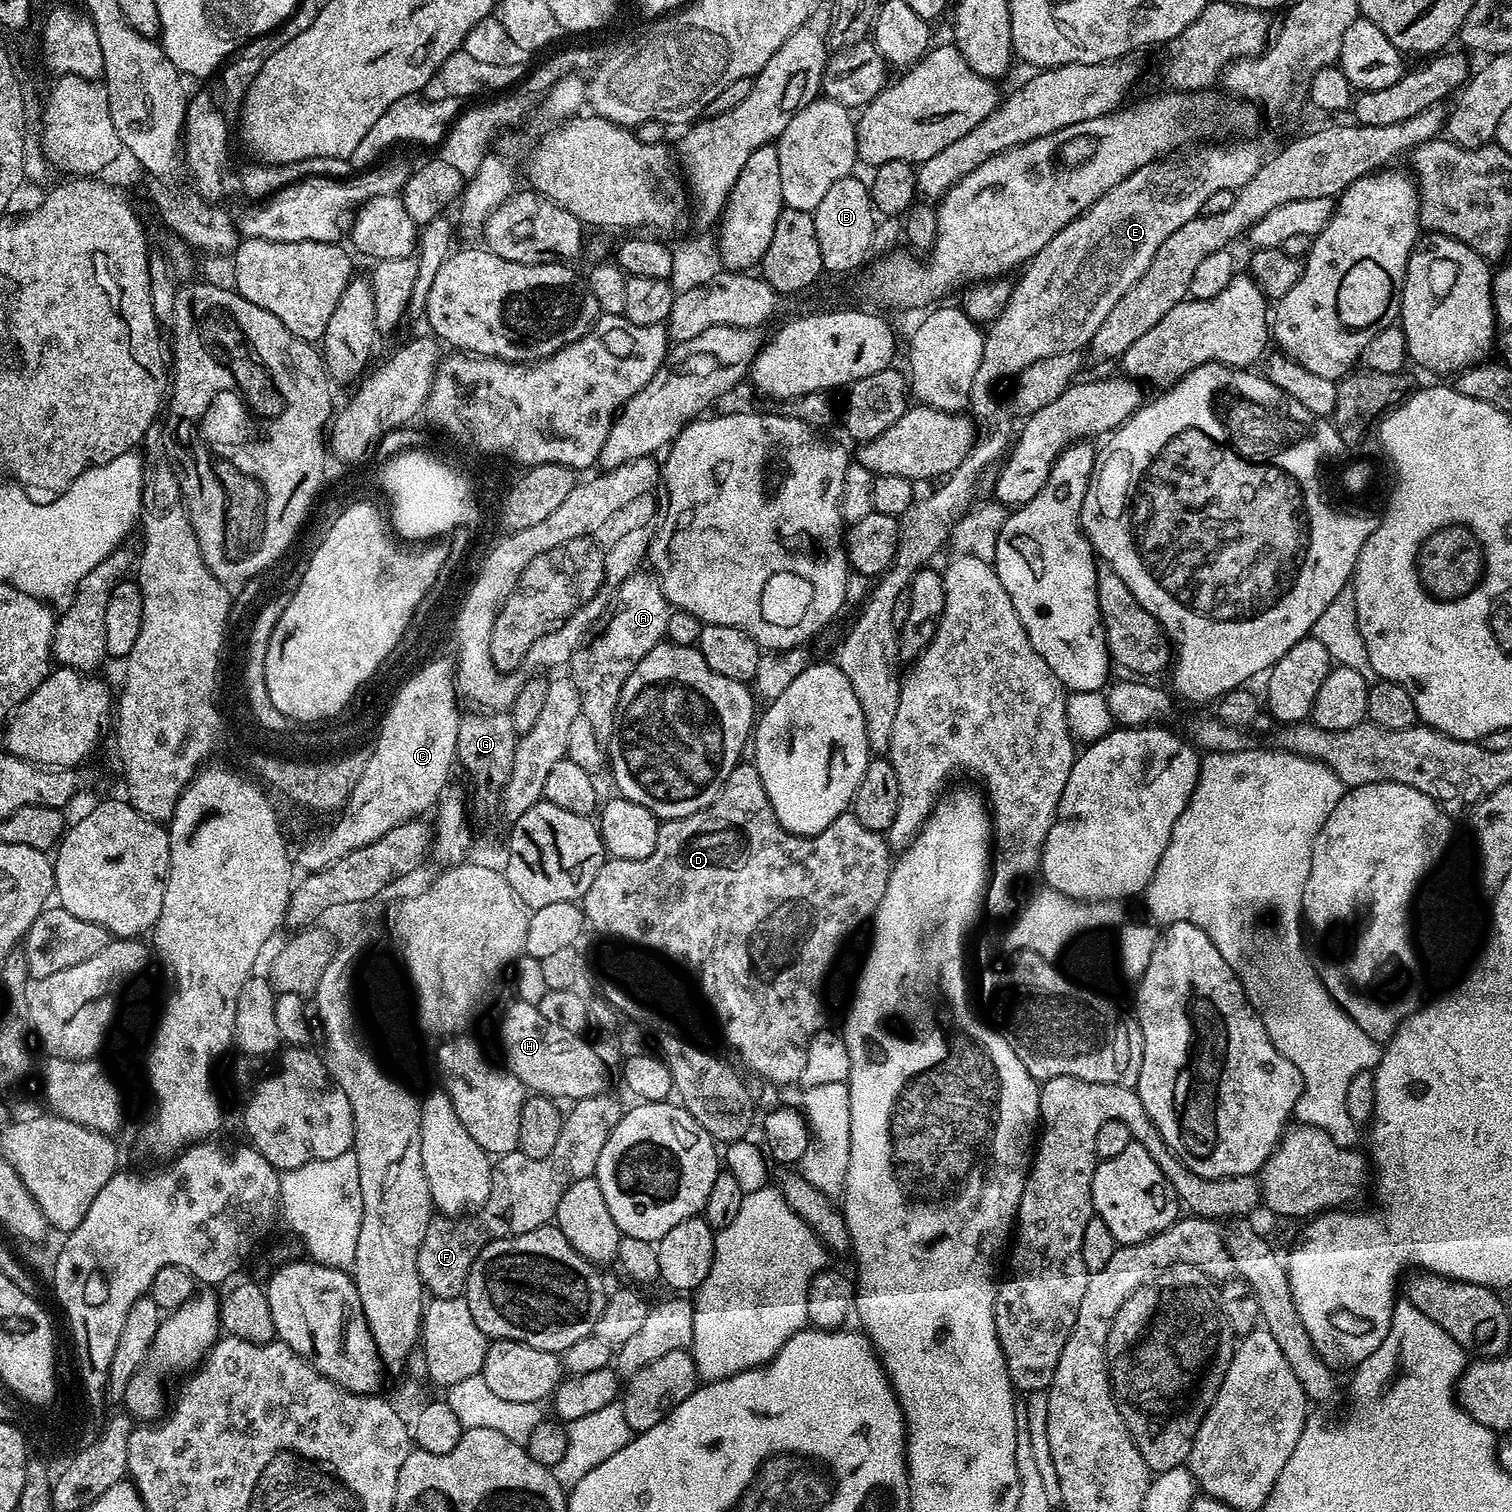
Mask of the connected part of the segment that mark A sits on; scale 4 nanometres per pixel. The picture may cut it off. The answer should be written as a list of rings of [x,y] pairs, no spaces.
[[[648,570],[633,572],[620,585],[618,595],[620,605],[617,606],[616,613],[609,618],[604,633],[596,637],[593,635],[591,639],[581,644],[570,664],[570,675],[580,695],[580,714],[586,718],[586,722],[590,722],[590,730],[594,730],[594,734],[601,742],[607,741],[616,727],[616,707],[626,678],[632,673],[634,666],[638,666],[638,662],[642,662],[642,658],[646,658],[646,654],[650,654],[650,650],[654,650],[654,646],[665,639],[666,622],[670,611],[668,599],[662,594],[659,580]]]

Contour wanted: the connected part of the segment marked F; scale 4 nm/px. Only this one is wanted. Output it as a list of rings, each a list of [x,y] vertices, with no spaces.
[[[605,1090],[571,1105],[572,1113],[569,1111],[564,1117],[558,1143],[546,1158],[530,1158],[519,1150],[499,1157],[492,1169],[492,1193],[475,1214],[467,1218],[440,1214],[428,1223],[418,1250],[418,1274],[433,1297],[459,1297],[474,1258],[478,1258],[489,1240],[501,1240],[545,1227],[555,1217],[565,1190],[576,1180],[595,1176],[602,1146],[606,1146],[606,1138],[610,1138],[614,1126],[626,1111],[619,1098],[610,1093]]]

